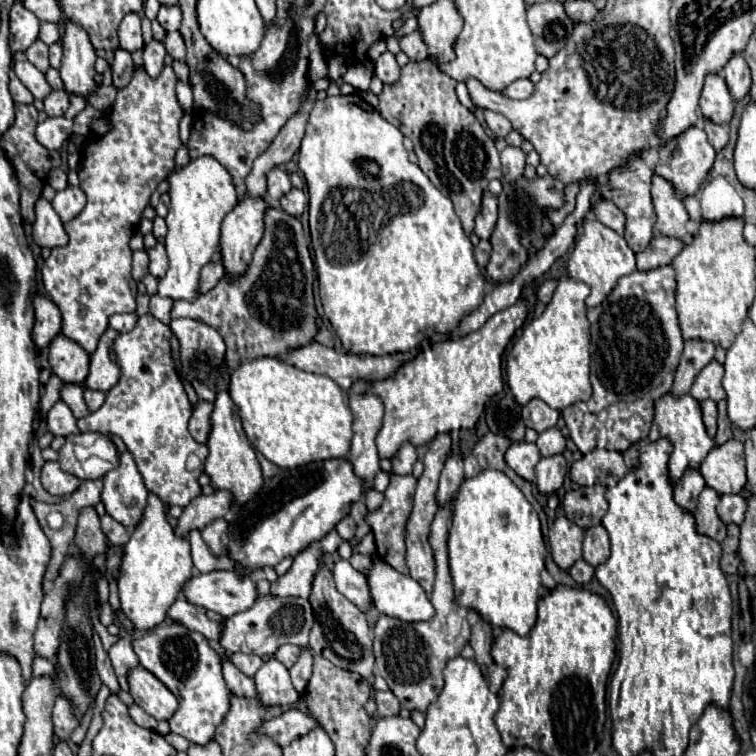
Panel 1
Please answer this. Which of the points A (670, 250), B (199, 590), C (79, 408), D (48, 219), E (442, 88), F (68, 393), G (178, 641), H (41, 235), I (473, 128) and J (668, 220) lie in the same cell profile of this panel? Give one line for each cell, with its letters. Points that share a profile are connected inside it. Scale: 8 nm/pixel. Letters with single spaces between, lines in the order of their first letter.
A
B
C F
D H
E I
G
J

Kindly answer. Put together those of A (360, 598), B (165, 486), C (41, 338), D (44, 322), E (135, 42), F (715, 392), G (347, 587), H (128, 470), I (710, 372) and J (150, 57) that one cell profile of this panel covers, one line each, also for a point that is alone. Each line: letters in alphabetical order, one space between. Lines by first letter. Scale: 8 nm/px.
A G
B
C D
E
F I
H
J

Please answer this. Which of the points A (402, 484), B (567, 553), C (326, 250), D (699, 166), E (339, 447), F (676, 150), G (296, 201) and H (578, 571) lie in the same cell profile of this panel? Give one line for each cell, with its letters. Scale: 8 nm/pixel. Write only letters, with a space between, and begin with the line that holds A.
A
B
C
D F
E
G
H

